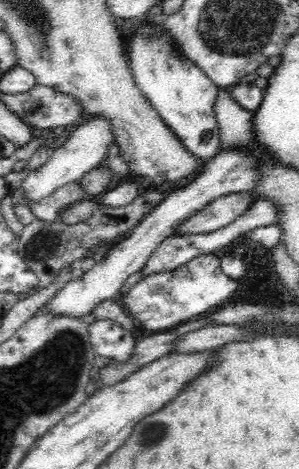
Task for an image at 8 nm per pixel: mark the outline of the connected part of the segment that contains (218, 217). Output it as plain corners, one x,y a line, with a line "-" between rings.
252,191
229,193
219,197
189,220
185,220
173,235
207,234
223,228
241,214
245,214
247,208
255,202
255,198

